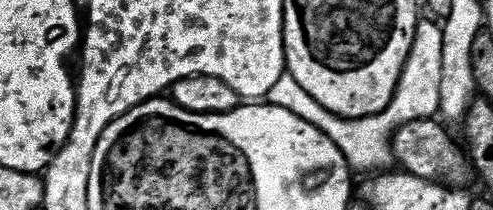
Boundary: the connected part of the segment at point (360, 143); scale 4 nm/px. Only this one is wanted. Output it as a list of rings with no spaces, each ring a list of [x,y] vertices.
[[[287,70],[283,71],[280,80],[276,80],[272,88],[269,89],[266,98],[271,105],[286,107],[294,114],[313,123],[314,126],[320,127],[340,148],[351,169],[358,170],[358,168],[384,166],[389,161],[391,162],[391,133],[404,122],[400,118],[394,118],[394,114],[390,114],[389,108],[385,107],[382,112],[370,114],[368,117],[343,118],[341,115],[333,114],[324,109],[318,102],[312,100]]]

